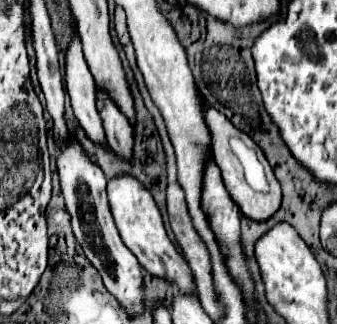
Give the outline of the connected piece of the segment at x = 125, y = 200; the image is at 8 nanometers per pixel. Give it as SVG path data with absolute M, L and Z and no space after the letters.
M121 174L107 182L107 198L109 198L109 206L111 206L111 214L115 218L117 230L121 234L125 246L137 256L139 264L153 276L163 276L167 280L173 280L181 292L195 294L197 290L195 290L195 284L191 278L191 270L189 270L187 262L183 260L183 256L175 250L173 242L169 240L163 220L161 220L161 212L153 200L151 192L135 176Z

